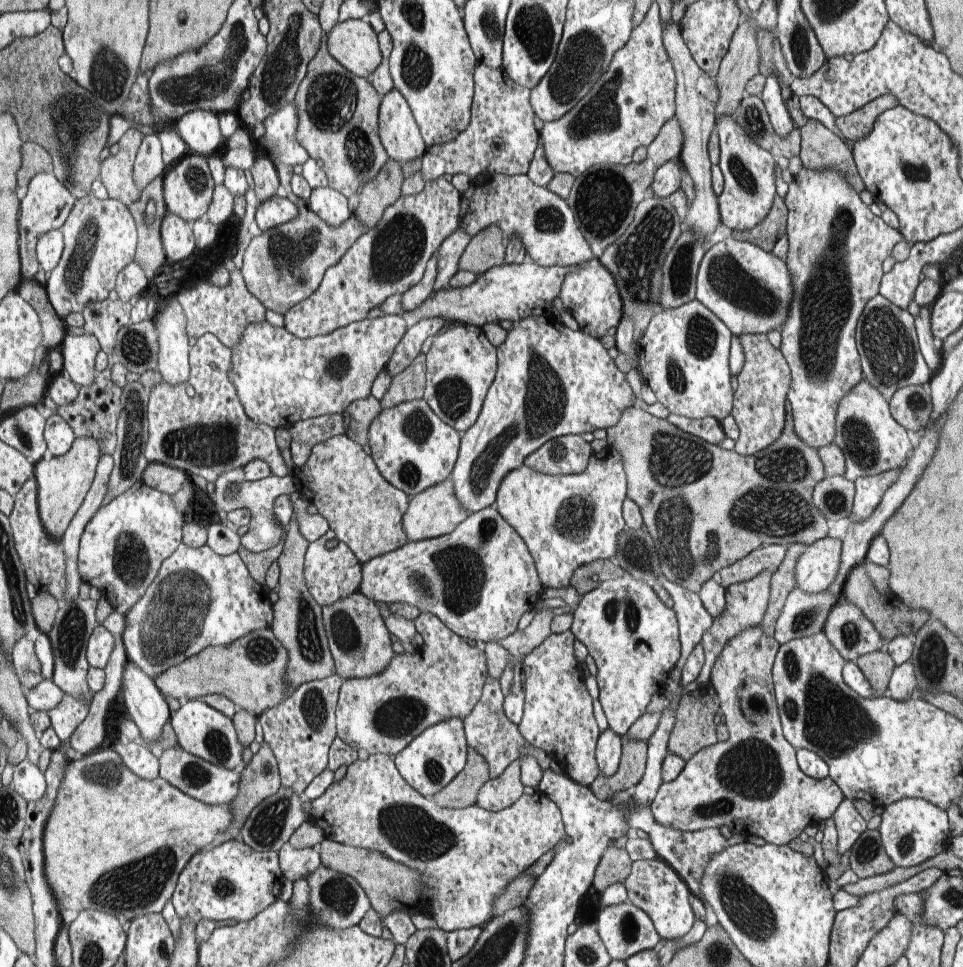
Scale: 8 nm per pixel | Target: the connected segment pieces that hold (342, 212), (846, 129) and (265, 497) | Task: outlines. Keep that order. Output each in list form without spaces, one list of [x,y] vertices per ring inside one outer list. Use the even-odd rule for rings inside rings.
[[[331,187],[313,189],[306,202],[308,209],[333,228],[339,228],[351,216],[348,200]]]
[[[893,95],[880,96],[847,116],[836,117],[836,127],[840,130],[842,136],[845,136],[850,142],[856,143],[870,134],[876,118],[880,114],[895,108],[897,105],[899,105],[898,100]]]
[[[236,468],[236,471],[229,471],[221,475],[217,480],[214,490],[213,503],[219,512],[230,513],[234,510],[247,509],[251,513],[251,524],[248,532],[241,537],[241,547],[245,550],[260,553],[271,547],[274,547],[281,538],[284,528],[276,524],[273,516],[273,504],[276,497],[282,494],[290,494],[296,491],[292,476],[276,477],[273,475],[258,481],[248,481],[245,478],[243,468]],[[236,483],[236,492],[230,494],[232,484]]]

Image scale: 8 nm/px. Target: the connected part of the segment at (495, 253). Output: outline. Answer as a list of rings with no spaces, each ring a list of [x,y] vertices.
[[[489,227],[484,231],[481,231],[478,235],[471,238],[470,243],[466,246],[464,253],[459,259],[459,271],[469,271],[474,275],[485,274],[493,267],[503,265],[505,258],[506,241],[501,236],[497,227]]]

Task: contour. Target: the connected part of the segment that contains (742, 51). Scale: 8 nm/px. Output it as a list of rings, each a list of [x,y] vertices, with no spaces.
[[[751,16],[750,20],[742,17],[738,29],[730,42],[729,50],[722,58],[721,64],[719,65],[719,72],[715,77],[715,82],[719,89],[719,101],[715,107],[716,118],[730,117],[736,112],[740,102],[748,96],[746,93],[747,83],[759,73],[758,42],[756,41],[758,29],[753,16]]]

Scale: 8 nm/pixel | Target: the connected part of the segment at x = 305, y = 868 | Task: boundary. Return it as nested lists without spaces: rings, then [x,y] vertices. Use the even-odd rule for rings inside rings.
[[[287,843],[279,852],[284,877],[293,882],[306,878],[322,864],[318,848],[296,849]]]

